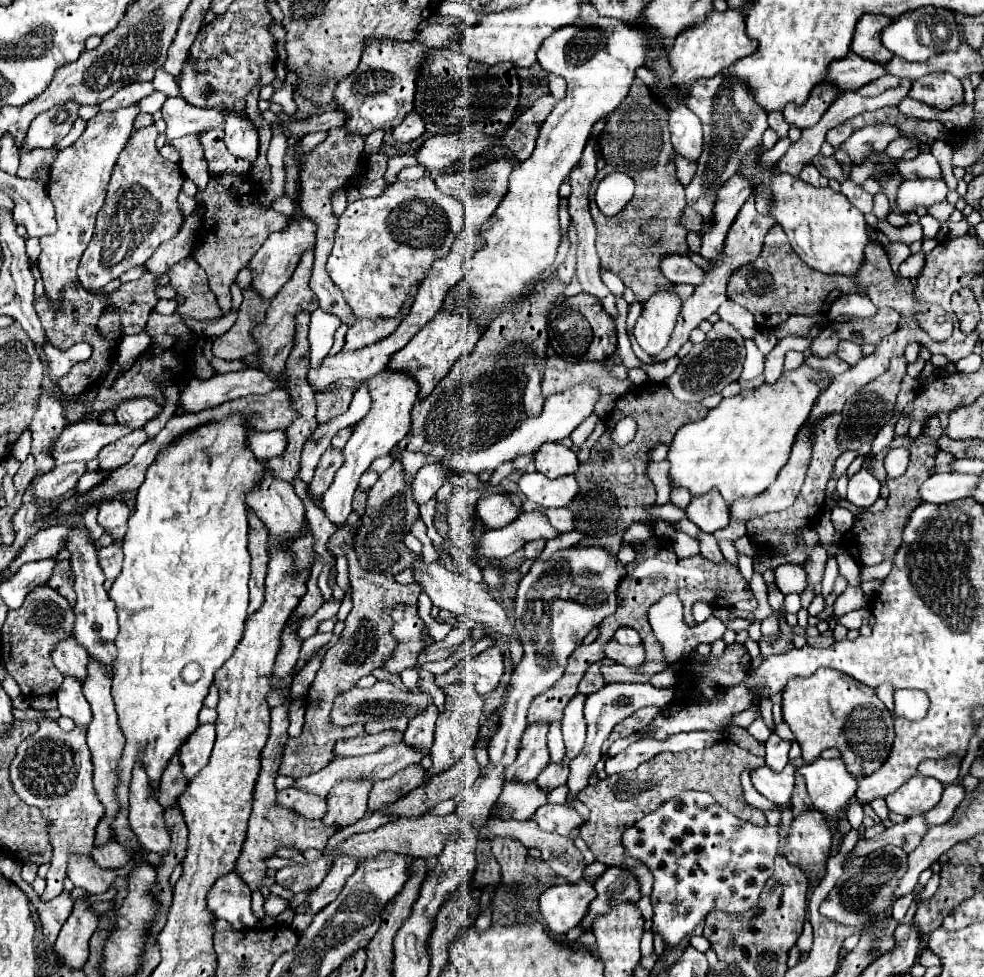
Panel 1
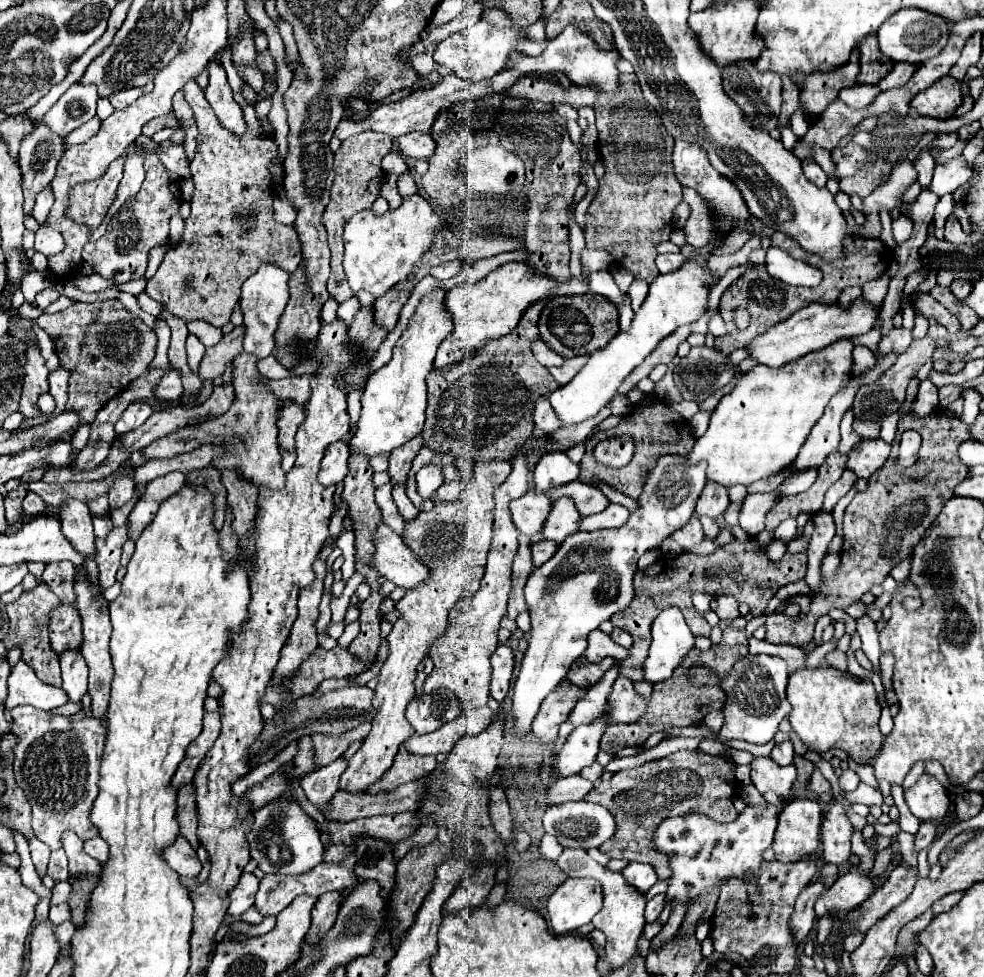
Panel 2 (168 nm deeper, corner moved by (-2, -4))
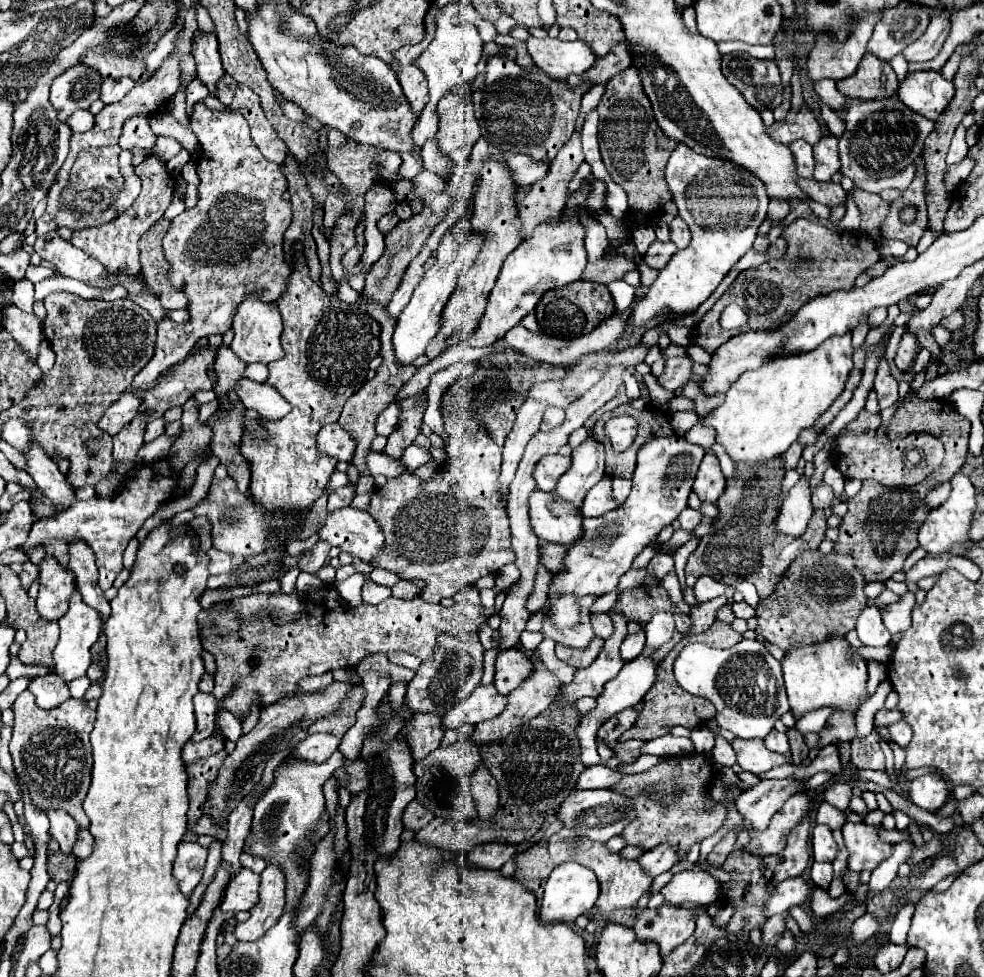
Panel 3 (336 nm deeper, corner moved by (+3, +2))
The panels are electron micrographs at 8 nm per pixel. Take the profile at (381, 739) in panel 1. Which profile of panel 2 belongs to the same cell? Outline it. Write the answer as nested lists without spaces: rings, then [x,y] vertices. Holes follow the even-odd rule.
[[[340,756],[332,764],[324,766],[324,768],[316,768],[314,772],[306,774],[300,780],[300,786],[306,794],[306,798],[320,810],[326,808],[328,800],[338,792],[338,778],[346,770],[346,766],[348,766],[348,760],[344,756]]]

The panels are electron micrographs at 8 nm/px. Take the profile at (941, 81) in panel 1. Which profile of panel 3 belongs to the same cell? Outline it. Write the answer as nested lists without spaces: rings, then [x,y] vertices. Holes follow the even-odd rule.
[[[913,72],[909,74],[897,90],[897,96],[903,104],[913,108],[913,112],[937,120],[955,94],[953,82],[945,80],[939,72]]]

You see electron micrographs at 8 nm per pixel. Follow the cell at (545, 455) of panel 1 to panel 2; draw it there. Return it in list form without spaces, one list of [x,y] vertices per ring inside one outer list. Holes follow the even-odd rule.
[[[546,452],[534,470],[534,490],[544,492],[550,486],[560,486],[574,482],[580,474],[576,462],[572,462],[566,452]]]

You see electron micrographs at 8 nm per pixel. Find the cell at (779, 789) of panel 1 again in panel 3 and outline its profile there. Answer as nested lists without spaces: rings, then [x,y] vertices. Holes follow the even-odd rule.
[[[735,738],[731,742],[733,750],[737,752],[737,762],[743,770],[753,772],[753,774],[761,774],[767,772],[775,766],[781,766],[785,762],[789,762],[789,754],[777,754],[765,748],[763,740],[755,738],[755,740],[743,740],[743,738]]]

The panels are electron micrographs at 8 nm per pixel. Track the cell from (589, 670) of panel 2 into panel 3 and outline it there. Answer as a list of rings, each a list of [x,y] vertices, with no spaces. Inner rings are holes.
[[[595,636],[587,648],[569,648],[569,646],[557,644],[555,652],[557,652],[559,660],[563,660],[563,662],[575,666],[575,668],[587,668],[597,658],[597,652],[601,650],[601,644],[603,644],[603,640]]]

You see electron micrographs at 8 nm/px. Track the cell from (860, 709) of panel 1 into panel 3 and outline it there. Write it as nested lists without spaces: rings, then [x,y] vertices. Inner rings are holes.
[[[841,634],[819,644],[789,648],[781,666],[791,710],[799,718],[809,710],[817,710],[827,704],[835,704],[839,710],[855,714],[859,700],[867,696],[867,660],[863,660]]]

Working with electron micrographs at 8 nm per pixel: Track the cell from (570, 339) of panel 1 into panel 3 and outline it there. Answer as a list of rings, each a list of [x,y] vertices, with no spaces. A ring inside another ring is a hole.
[[[581,280],[567,284],[563,288],[545,292],[545,296],[541,296],[541,300],[537,302],[537,308],[535,308],[535,316],[537,316],[541,330],[549,336],[567,338],[567,340],[589,334],[591,330],[595,330],[603,320],[607,320],[613,314],[615,314],[615,304],[613,304],[613,298],[611,298],[607,286],[601,286],[597,282],[581,282]]]

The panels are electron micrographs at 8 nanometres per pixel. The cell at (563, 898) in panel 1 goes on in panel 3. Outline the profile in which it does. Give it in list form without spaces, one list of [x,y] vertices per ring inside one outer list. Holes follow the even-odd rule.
[[[575,862],[559,864],[553,868],[553,872],[545,884],[545,894],[543,894],[539,916],[543,922],[573,924],[583,912],[587,912],[595,906],[597,896],[599,896],[599,882],[597,882],[597,876],[589,868],[575,864]]]

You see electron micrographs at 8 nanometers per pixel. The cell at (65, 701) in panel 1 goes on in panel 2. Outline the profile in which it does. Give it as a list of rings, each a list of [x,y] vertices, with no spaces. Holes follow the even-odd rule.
[[[64,654],[60,658],[62,668],[62,690],[68,694],[68,702],[80,702],[86,694],[86,662],[80,654]]]

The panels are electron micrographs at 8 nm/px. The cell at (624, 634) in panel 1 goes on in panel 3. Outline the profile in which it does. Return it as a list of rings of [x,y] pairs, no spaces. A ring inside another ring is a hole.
[[[607,612],[591,614],[591,626],[593,626],[593,632],[601,638],[609,638],[613,634],[613,622]]]

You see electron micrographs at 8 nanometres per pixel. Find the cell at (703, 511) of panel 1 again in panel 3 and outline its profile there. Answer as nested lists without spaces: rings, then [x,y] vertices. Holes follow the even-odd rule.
[[[705,452],[705,458],[703,458],[699,472],[695,476],[695,482],[693,482],[693,492],[697,492],[697,496],[701,500],[717,502],[723,488],[725,488],[725,476],[719,468],[719,460],[713,452]]]

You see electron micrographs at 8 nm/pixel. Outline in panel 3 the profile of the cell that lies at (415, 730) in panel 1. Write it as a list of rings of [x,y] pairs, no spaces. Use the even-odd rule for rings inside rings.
[[[475,632],[471,634],[439,634],[433,656],[427,662],[421,662],[415,678],[407,684],[407,706],[413,712],[449,712],[469,698],[475,686],[481,682],[483,674],[483,646]]]

